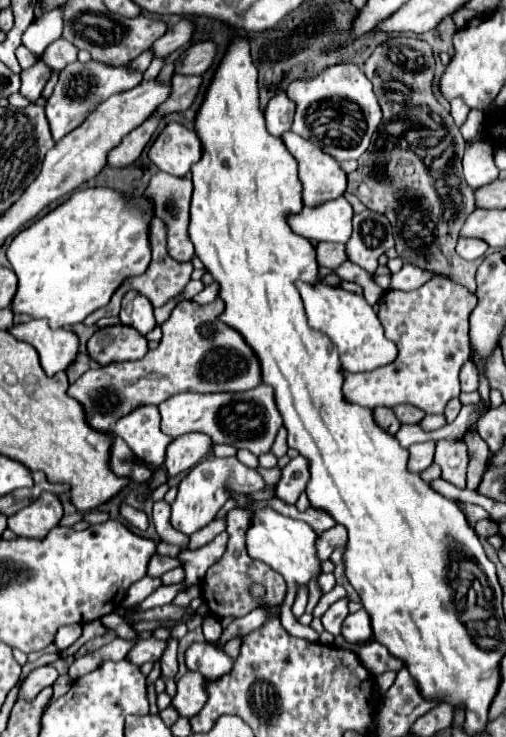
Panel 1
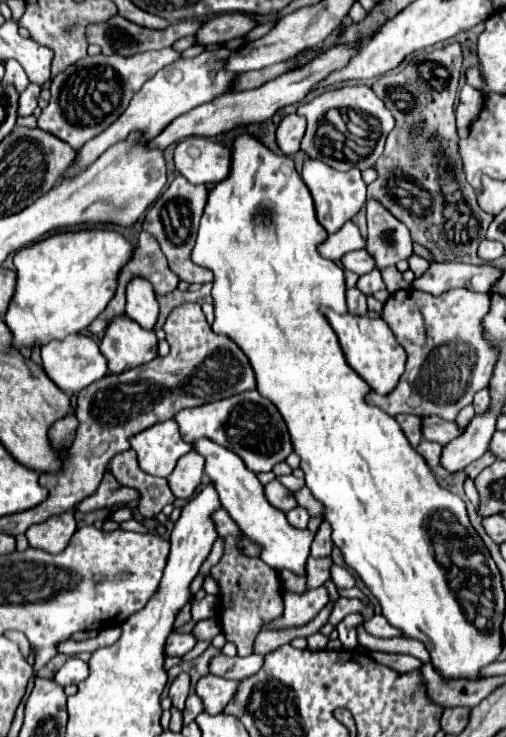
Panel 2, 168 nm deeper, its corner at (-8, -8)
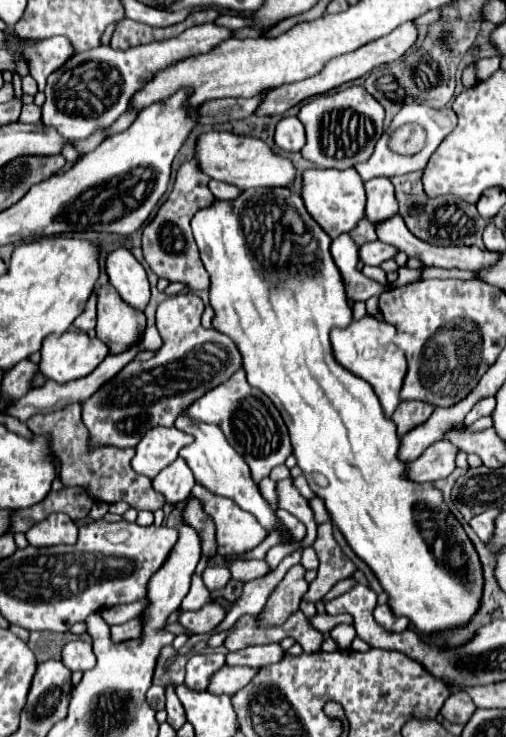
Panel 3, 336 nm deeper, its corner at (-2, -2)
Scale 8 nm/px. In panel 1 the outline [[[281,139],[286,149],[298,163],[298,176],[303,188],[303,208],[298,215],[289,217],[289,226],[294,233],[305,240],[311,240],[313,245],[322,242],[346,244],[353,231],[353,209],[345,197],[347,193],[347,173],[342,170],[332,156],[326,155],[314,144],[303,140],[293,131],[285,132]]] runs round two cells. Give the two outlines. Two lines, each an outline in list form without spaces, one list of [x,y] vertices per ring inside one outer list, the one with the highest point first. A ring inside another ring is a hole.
[[[293,131],[285,132],[281,139],[290,155],[294,156],[294,159],[298,163],[297,170],[302,183],[302,199],[305,207],[321,207],[321,204],[338,199],[347,193],[347,173],[342,170],[340,163],[335,158],[326,155],[320,148],[308,143],[308,140],[303,140],[301,136],[298,136]]]
[[[342,195],[338,199],[321,204],[321,207],[305,207],[298,215],[291,215],[289,217],[289,226],[298,236],[302,236],[305,240],[311,240],[313,245],[322,242],[346,244],[353,231],[354,216],[350,202],[348,202],[345,195]]]

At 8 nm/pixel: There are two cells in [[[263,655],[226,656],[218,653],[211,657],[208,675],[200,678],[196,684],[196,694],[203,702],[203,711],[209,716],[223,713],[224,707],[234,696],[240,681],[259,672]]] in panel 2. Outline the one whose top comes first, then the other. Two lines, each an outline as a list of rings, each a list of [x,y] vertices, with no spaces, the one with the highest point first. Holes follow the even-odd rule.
[[[218,653],[211,657],[208,664],[208,671],[214,676],[226,678],[228,680],[240,681],[259,672],[262,668],[263,655],[249,654],[248,656],[226,656]]]
[[[208,673],[198,680],[195,693],[203,702],[203,711],[209,716],[215,716],[223,713],[224,707],[229,704],[238,686],[237,680],[228,680]]]

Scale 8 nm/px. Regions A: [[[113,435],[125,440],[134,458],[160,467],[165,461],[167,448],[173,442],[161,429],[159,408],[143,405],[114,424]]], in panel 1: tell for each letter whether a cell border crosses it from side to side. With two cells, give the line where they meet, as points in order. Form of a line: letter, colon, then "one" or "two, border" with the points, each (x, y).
A: one

